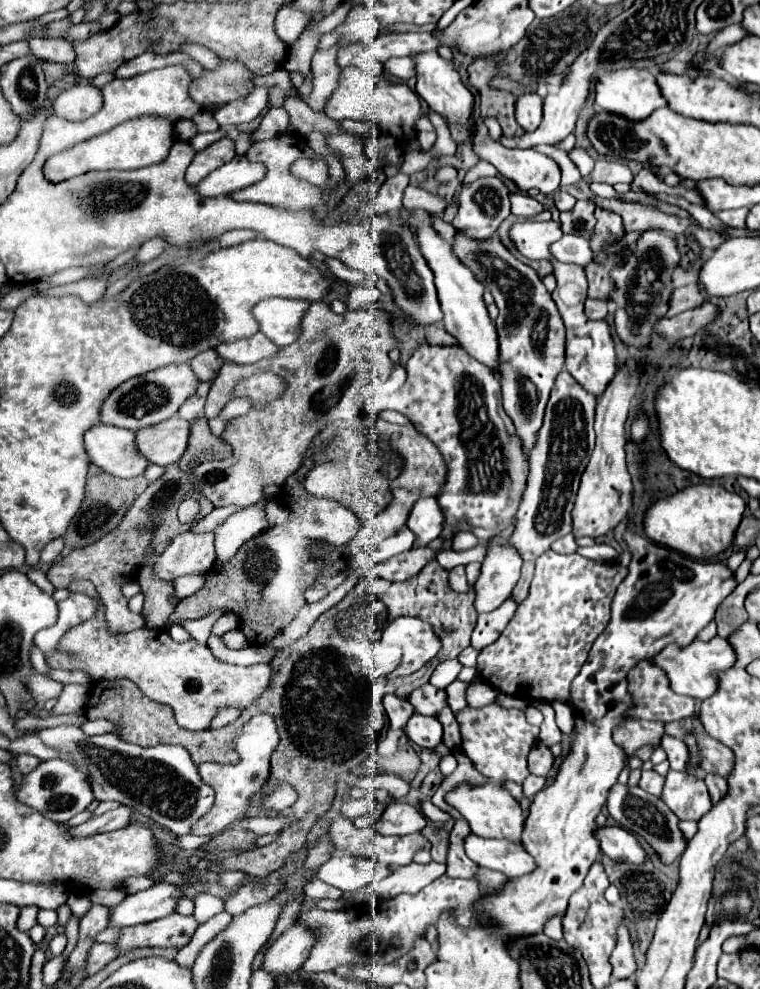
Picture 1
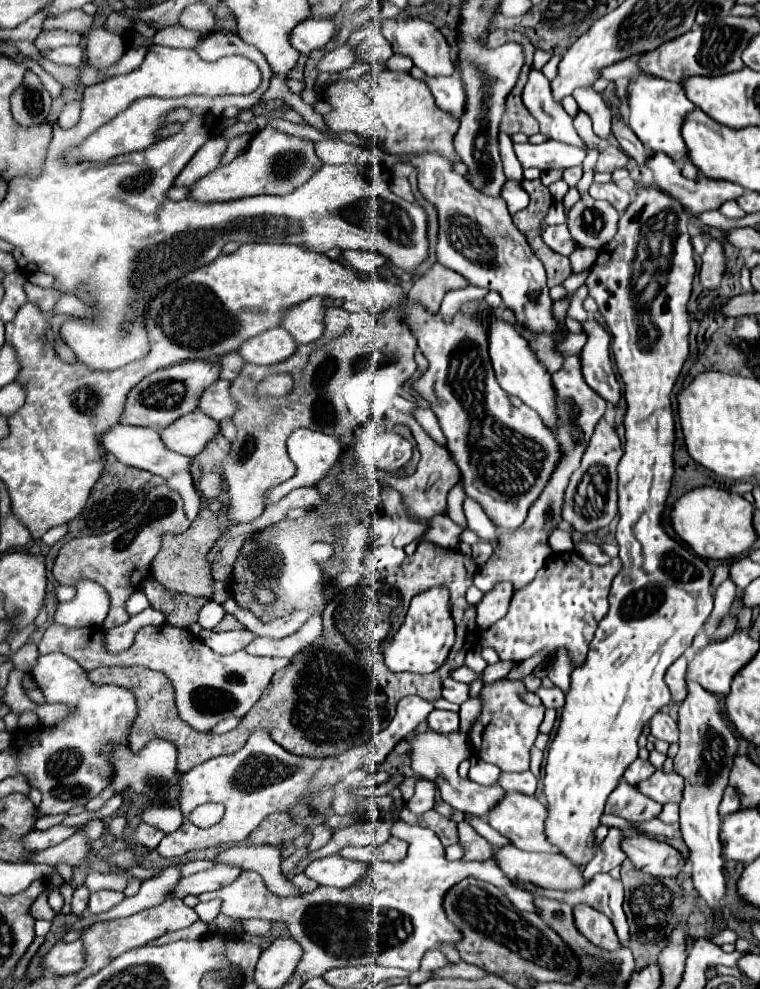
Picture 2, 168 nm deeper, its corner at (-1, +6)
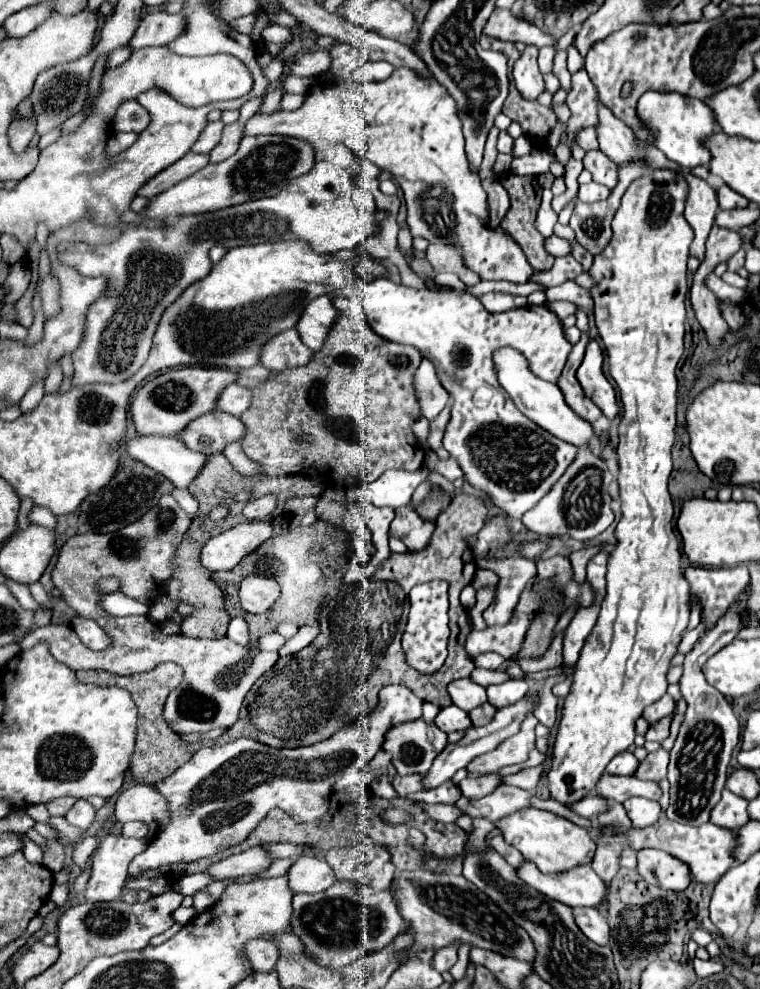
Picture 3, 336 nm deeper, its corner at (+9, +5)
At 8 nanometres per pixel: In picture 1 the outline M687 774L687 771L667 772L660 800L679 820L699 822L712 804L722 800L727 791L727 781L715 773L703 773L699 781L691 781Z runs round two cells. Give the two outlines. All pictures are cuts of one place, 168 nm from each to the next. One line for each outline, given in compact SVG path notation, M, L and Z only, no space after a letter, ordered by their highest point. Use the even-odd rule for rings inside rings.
M687 771L667 772L660 800L664 801L679 820L699 822L699 819L711 809L712 801L704 778L699 776L699 781L691 781L687 774Z
M703 773L702 777L704 778L708 793L710 793L712 804L722 800L727 791L726 778L715 773Z

